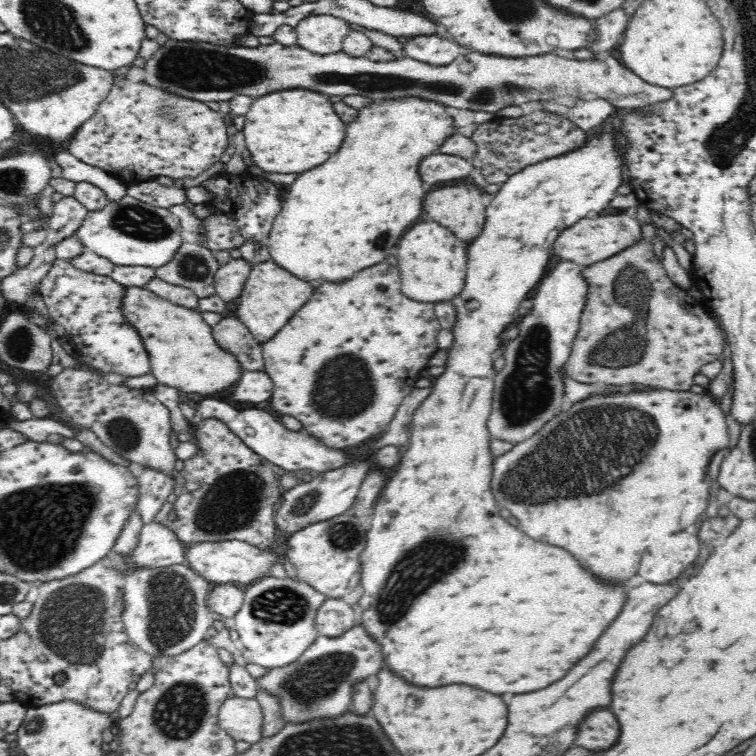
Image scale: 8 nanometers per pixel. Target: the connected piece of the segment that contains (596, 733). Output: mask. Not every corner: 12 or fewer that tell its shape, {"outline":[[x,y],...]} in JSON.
{"outline":[[596,710],[576,730],[576,744],[602,752],[618,742],[618,720]]}

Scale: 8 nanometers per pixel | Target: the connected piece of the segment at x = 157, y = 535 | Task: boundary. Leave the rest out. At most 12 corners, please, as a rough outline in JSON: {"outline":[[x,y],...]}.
{"outline":[[143,524],[131,556],[116,566],[167,569],[185,564],[186,544],[170,528]]}

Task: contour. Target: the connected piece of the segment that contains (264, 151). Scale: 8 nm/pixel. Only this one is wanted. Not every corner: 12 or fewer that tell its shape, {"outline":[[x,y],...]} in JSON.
{"outline":[[329,96],[254,99],[243,134],[266,175],[302,174],[338,152]]}

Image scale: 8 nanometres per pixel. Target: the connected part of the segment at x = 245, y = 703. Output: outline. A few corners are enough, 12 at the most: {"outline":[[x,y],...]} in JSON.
{"outline":[[254,696],[227,698],[218,724],[235,741],[262,740]]}

